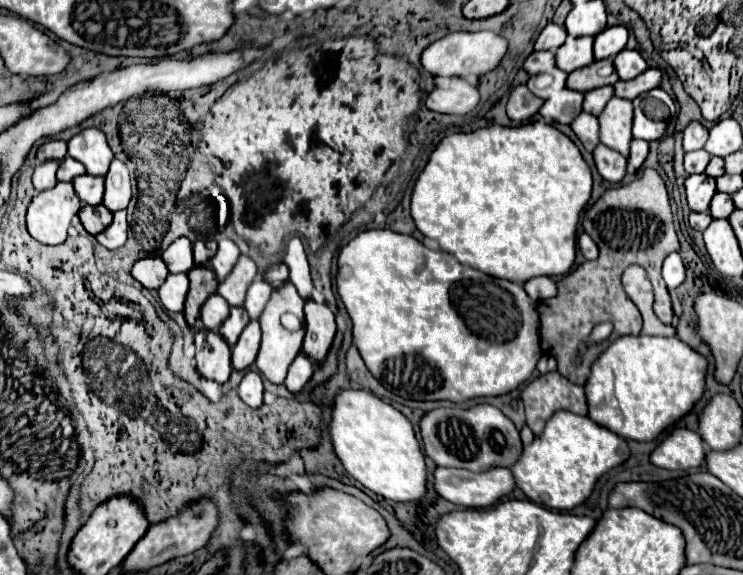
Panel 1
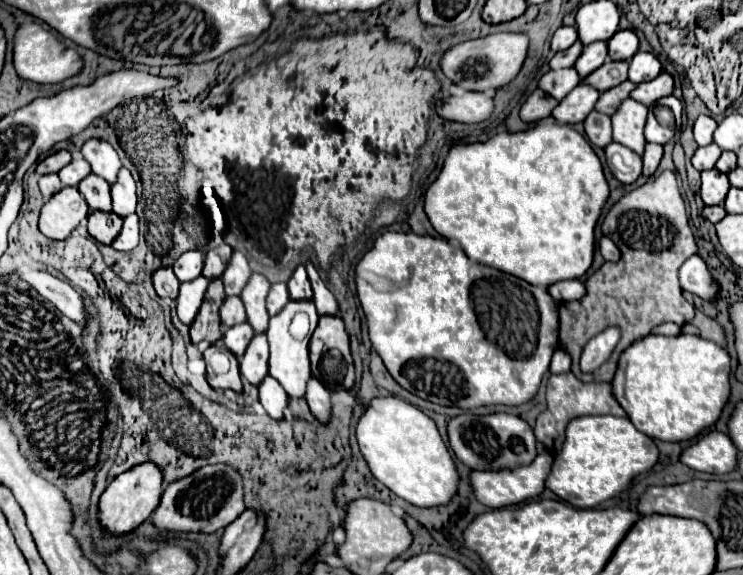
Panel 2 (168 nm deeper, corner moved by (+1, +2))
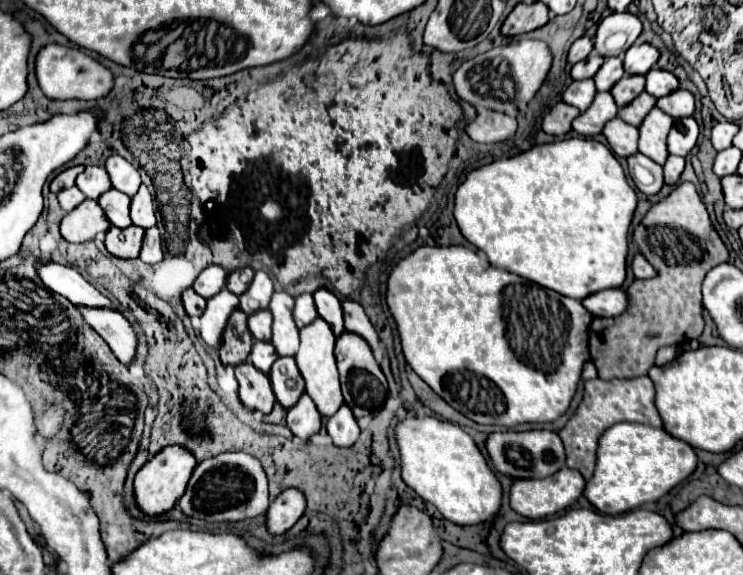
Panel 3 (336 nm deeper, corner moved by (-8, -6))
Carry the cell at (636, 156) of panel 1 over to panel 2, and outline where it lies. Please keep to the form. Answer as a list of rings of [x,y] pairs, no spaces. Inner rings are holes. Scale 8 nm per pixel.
[[[647,144],[645,146],[645,152],[643,152],[643,176],[651,176],[657,170],[661,156],[663,156],[663,146],[661,144]]]

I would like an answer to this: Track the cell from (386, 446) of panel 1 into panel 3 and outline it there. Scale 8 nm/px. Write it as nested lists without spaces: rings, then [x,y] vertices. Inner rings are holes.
[[[408,418],[396,426],[402,452],[402,478],[420,498],[434,504],[440,514],[456,524],[480,524],[494,518],[502,508],[502,484],[488,466],[470,434],[458,424],[440,418]]]

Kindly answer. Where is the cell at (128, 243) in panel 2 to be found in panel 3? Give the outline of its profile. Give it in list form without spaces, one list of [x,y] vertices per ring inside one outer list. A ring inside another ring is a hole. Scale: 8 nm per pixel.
[[[156,226],[150,228],[150,230],[146,230],[146,246],[142,246],[140,260],[142,262],[148,262],[148,264],[156,264],[156,262],[162,262],[164,260],[162,238],[160,238],[160,232],[158,232]]]

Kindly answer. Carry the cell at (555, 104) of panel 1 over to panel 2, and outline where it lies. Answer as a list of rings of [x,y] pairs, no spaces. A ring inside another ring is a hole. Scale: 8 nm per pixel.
[[[579,84],[575,86],[551,112],[551,116],[561,124],[577,124],[583,122],[585,116],[593,110],[595,102],[599,100],[599,92],[591,86]]]

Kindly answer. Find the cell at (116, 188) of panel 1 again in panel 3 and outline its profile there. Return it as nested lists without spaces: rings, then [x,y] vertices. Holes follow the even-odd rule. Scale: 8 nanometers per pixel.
[[[144,184],[140,186],[138,194],[132,198],[130,218],[132,218],[134,226],[140,226],[140,228],[156,226],[156,214],[154,214],[152,196],[150,196],[150,192],[148,192],[148,188]]]

